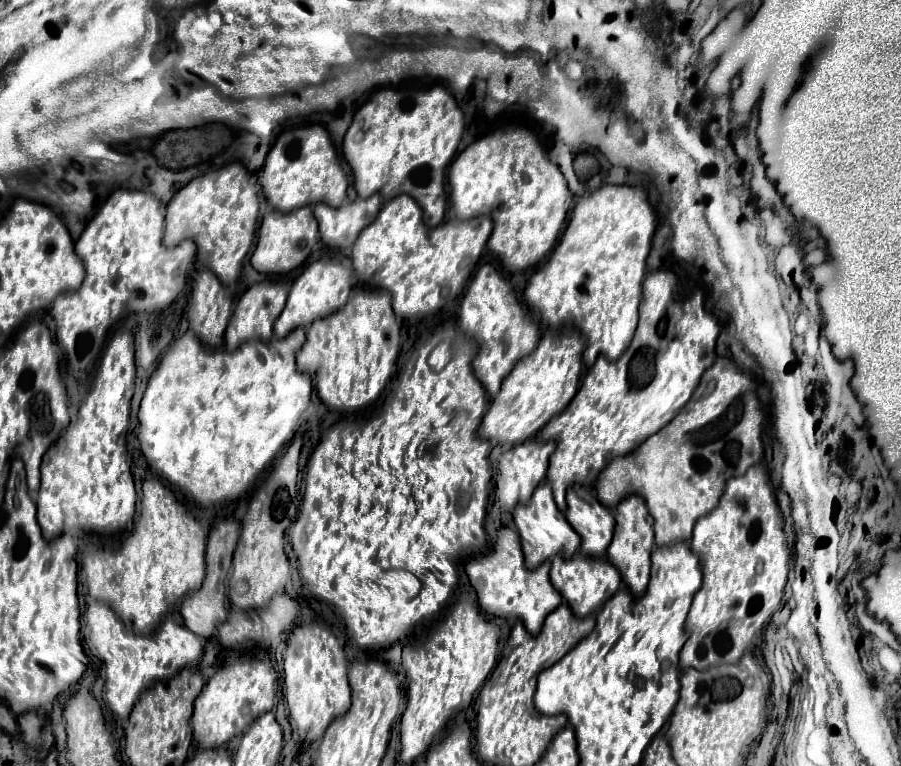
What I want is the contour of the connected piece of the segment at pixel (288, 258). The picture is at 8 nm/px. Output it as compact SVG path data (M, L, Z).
M309 206L291 210L291 212L271 210L261 220L259 234L257 234L257 244L255 244L255 250L251 254L251 264L257 272L263 272L263 274L291 272L293 268L301 266L307 260L313 246L317 244L317 234L319 234L317 220L315 220Z

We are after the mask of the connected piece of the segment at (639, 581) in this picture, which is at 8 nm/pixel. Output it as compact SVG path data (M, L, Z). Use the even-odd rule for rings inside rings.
M631 494L619 502L615 508L615 536L607 548L607 558L615 568L619 568L629 592L633 596L641 596L649 582L651 570L651 550L653 550L653 516L647 510L647 504L641 496Z

